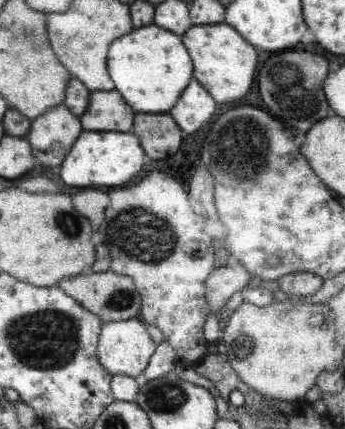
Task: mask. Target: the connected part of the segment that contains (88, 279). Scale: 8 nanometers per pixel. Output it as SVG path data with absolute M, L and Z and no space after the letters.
M113 271L98 273L85 273L63 278L57 282L58 287L75 302L80 303L91 314L98 315L102 323L115 321L127 321L133 316L139 316L137 312L141 308L141 295L137 294L133 279L128 276L115 274Z

